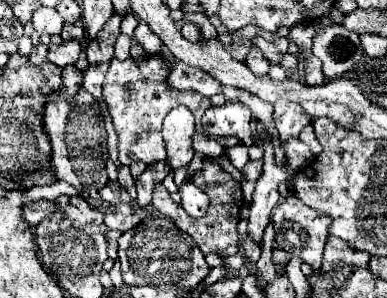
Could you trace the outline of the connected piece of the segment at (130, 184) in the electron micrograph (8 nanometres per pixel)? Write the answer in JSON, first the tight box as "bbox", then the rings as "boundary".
{"bbox":[117,166,137,200],"boundary":[[[129,166],[118,167],[118,180],[117,182],[125,187],[130,197],[135,200],[137,198],[137,192],[135,187],[135,180],[133,179]]]}

